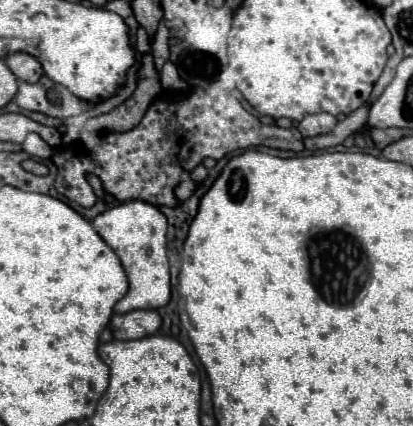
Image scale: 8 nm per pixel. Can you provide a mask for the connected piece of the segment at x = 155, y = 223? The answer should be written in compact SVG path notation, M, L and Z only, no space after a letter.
M140 199L116 205L104 213L100 213L92 221L98 235L114 249L120 257L122 267L128 275L130 289L116 303L116 313L128 313L134 309L158 309L168 305L170 301L170 267L166 255L166 231L168 221L164 213L152 203L142 203Z

